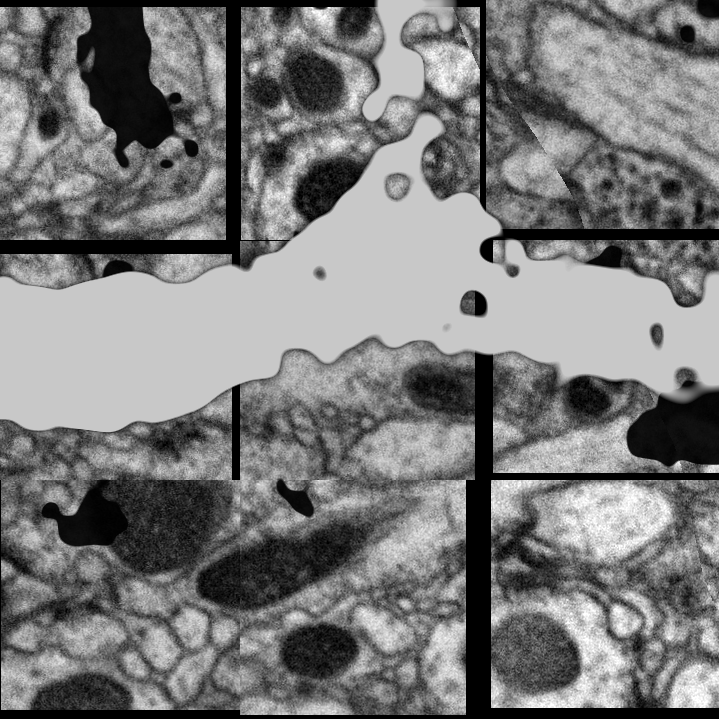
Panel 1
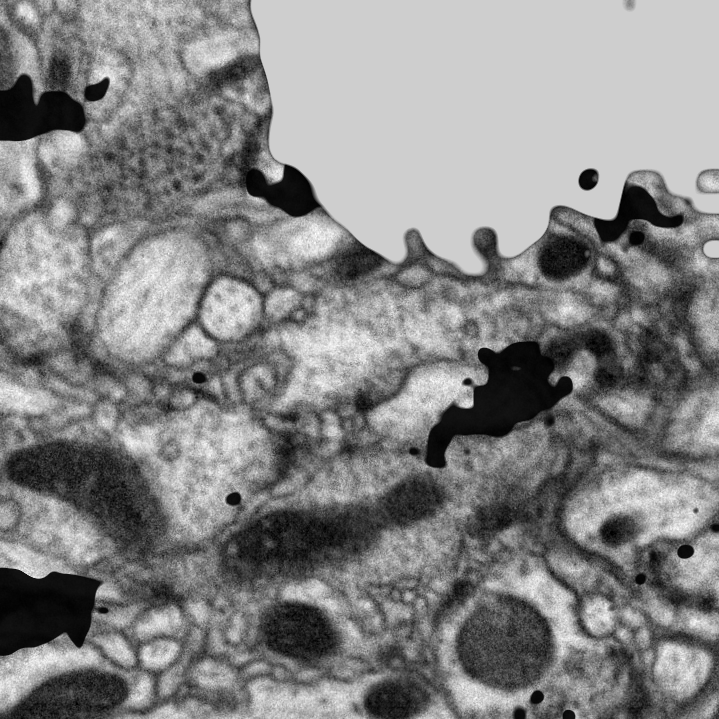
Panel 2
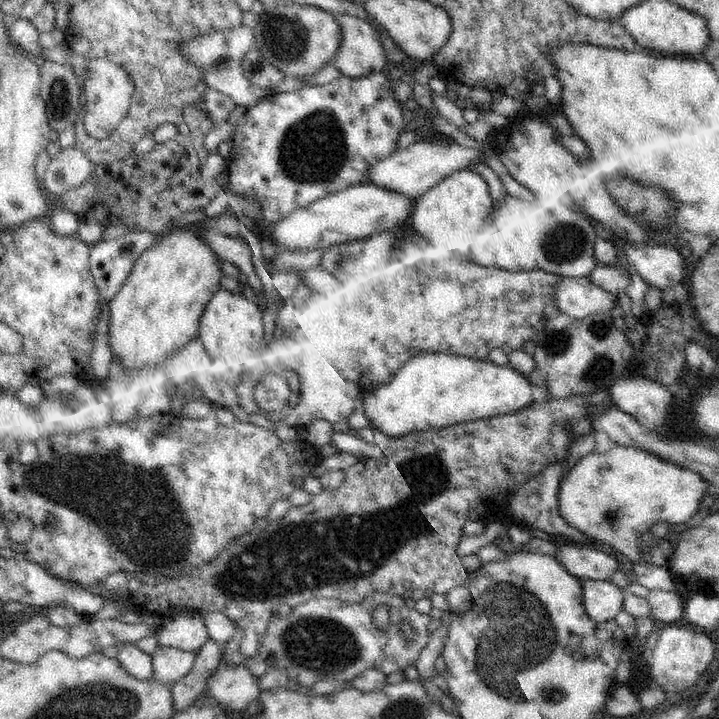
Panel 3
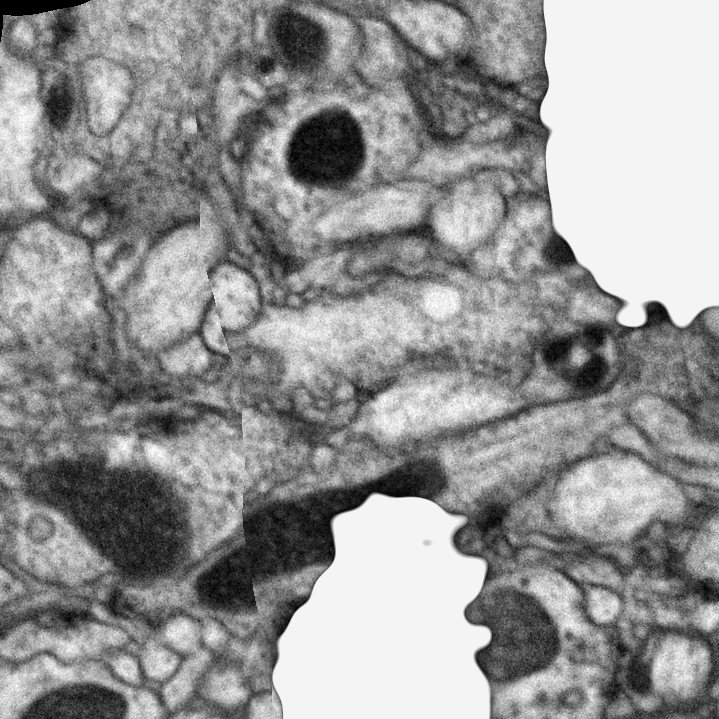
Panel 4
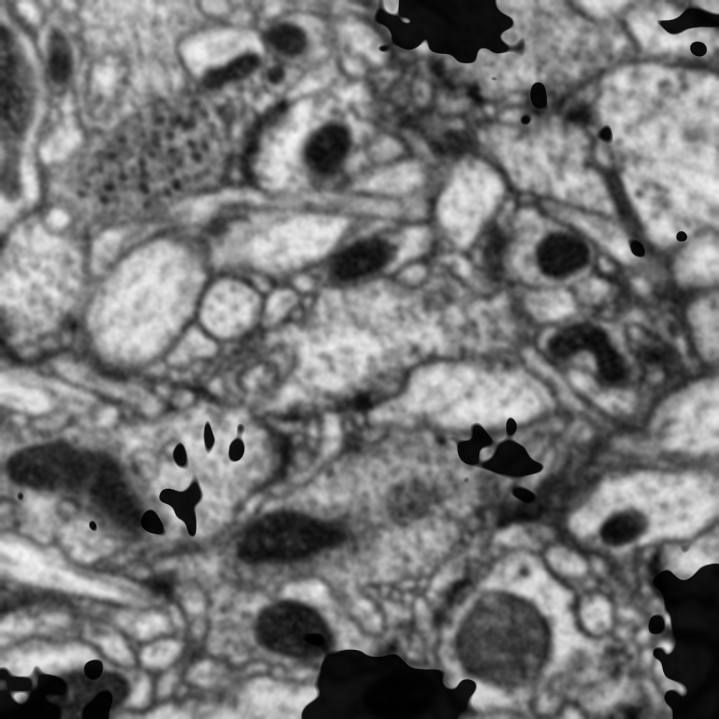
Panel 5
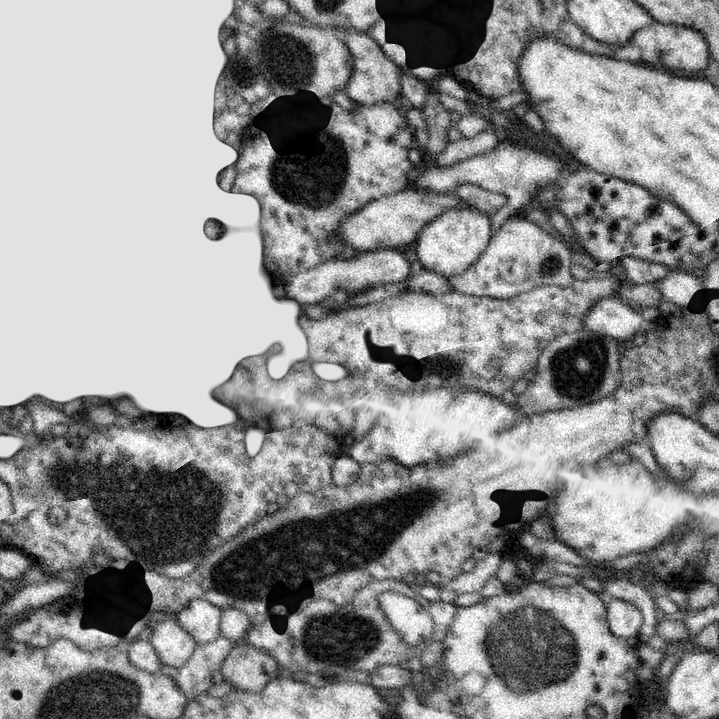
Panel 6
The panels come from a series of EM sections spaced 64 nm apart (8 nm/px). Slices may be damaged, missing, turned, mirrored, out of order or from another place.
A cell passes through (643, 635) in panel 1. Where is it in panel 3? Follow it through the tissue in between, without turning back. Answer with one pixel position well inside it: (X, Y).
(584, 562)

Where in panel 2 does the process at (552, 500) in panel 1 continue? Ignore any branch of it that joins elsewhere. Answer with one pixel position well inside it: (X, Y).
(624, 513)

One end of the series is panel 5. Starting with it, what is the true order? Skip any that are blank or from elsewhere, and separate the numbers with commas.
5, 2, 3, 4, 6, 1

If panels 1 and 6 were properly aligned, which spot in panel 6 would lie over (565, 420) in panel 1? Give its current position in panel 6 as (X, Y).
(548, 406)

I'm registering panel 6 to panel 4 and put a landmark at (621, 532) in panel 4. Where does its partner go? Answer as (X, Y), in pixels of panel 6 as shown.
(641, 544)

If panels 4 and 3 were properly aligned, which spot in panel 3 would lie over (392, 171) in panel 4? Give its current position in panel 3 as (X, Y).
(380, 173)

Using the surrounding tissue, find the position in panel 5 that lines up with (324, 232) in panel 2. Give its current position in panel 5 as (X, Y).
(324, 232)

